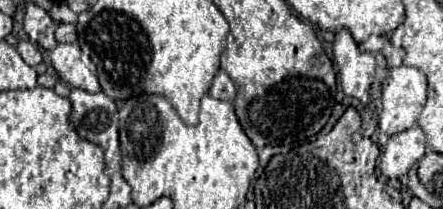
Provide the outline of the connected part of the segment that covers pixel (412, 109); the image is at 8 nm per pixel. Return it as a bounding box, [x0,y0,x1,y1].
[380,68,426,136]

